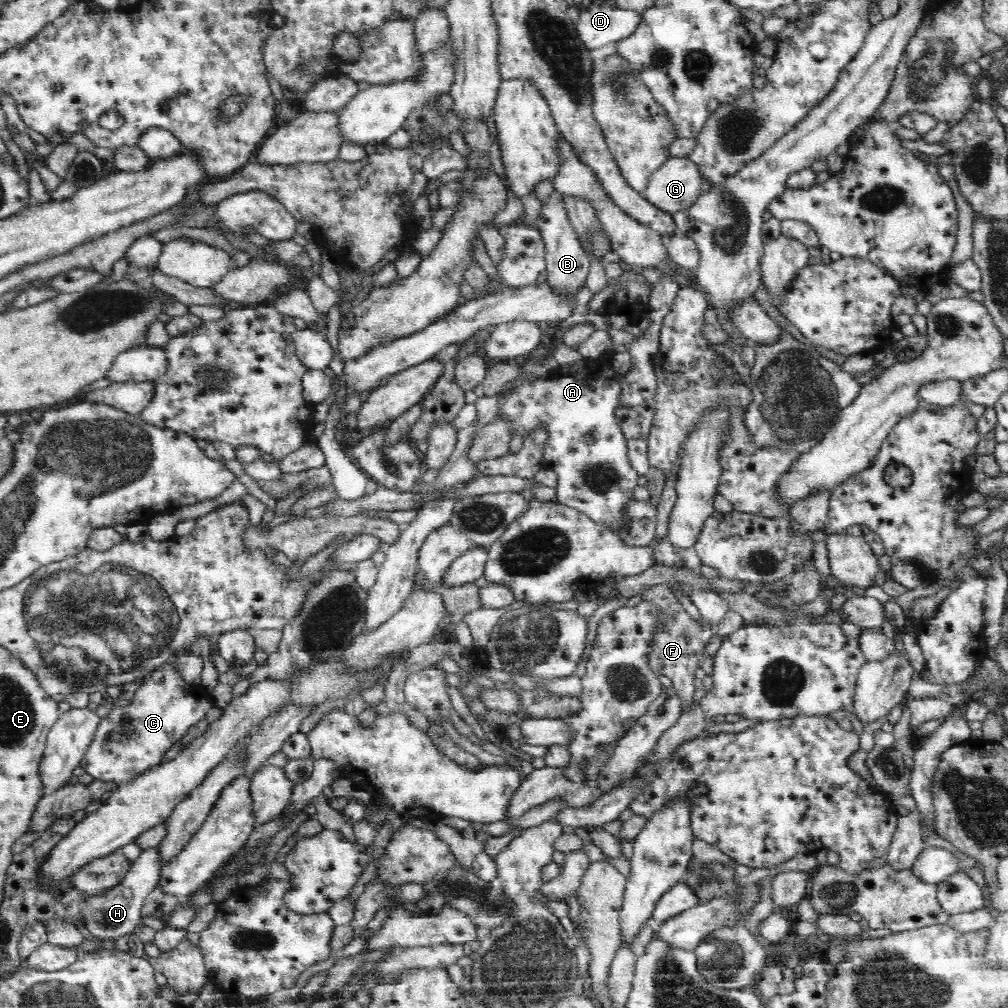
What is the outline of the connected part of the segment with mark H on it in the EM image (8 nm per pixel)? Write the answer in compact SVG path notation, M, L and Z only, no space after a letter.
M153 847L144 850L140 858L134 861L132 868L128 870L122 884L106 890L99 896L88 897L85 900L82 914L85 918L85 927L89 934L96 940L117 940L119 937L132 934L142 919L141 908L144 906L146 897L158 886L164 866L164 856L160 855L160 848Z

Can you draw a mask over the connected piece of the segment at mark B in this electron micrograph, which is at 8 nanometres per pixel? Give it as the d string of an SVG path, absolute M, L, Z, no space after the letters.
M555 190L541 206L540 217L535 222L545 244L545 263L547 264L547 282L551 286L559 287L559 290L578 290L584 286L588 269L590 268L589 256L582 248L578 233L568 218L567 207L565 206L564 194Z

